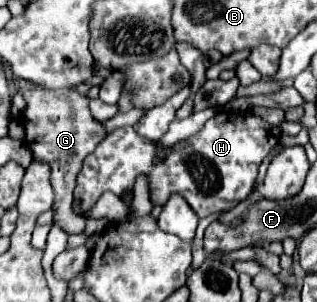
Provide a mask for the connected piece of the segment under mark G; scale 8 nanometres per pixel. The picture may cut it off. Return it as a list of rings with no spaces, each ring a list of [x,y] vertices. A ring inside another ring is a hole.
[[[30,89],[30,91],[18,91],[24,95],[28,107],[24,111],[22,123],[26,129],[26,145],[30,147],[32,155],[36,159],[42,159],[50,163],[52,167],[52,187],[56,191],[56,215],[54,221],[62,225],[68,233],[80,233],[84,229],[86,219],[74,215],[72,211],[72,193],[74,193],[74,183],[76,175],[82,167],[82,161],[88,153],[94,151],[102,139],[106,139],[108,131],[102,123],[98,123],[88,107],[88,97],[80,95],[78,91],[72,89],[58,89],[58,91],[46,91],[46,89]]]

